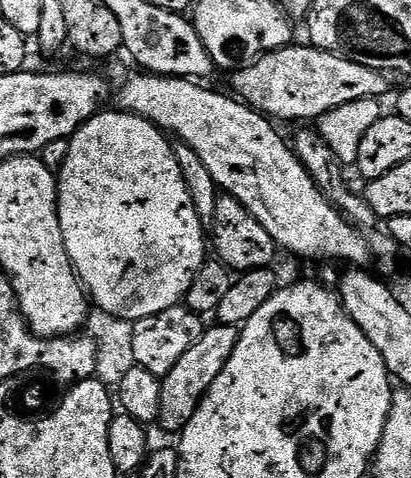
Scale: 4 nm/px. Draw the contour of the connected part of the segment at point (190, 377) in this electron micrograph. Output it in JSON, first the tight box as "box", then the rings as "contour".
{"box":[157,323,240,433],"contour":[[[216,323],[214,327],[208,327],[202,338],[193,346],[189,346],[189,350],[181,354],[181,358],[177,358],[177,366],[173,366],[173,370],[169,370],[169,374],[162,377],[161,410],[157,424],[167,432],[182,433],[189,418],[197,414],[197,406],[203,401],[209,386],[213,386],[217,374],[225,370],[225,362],[229,362],[229,354],[233,354],[237,346],[240,329],[236,325]]]}

